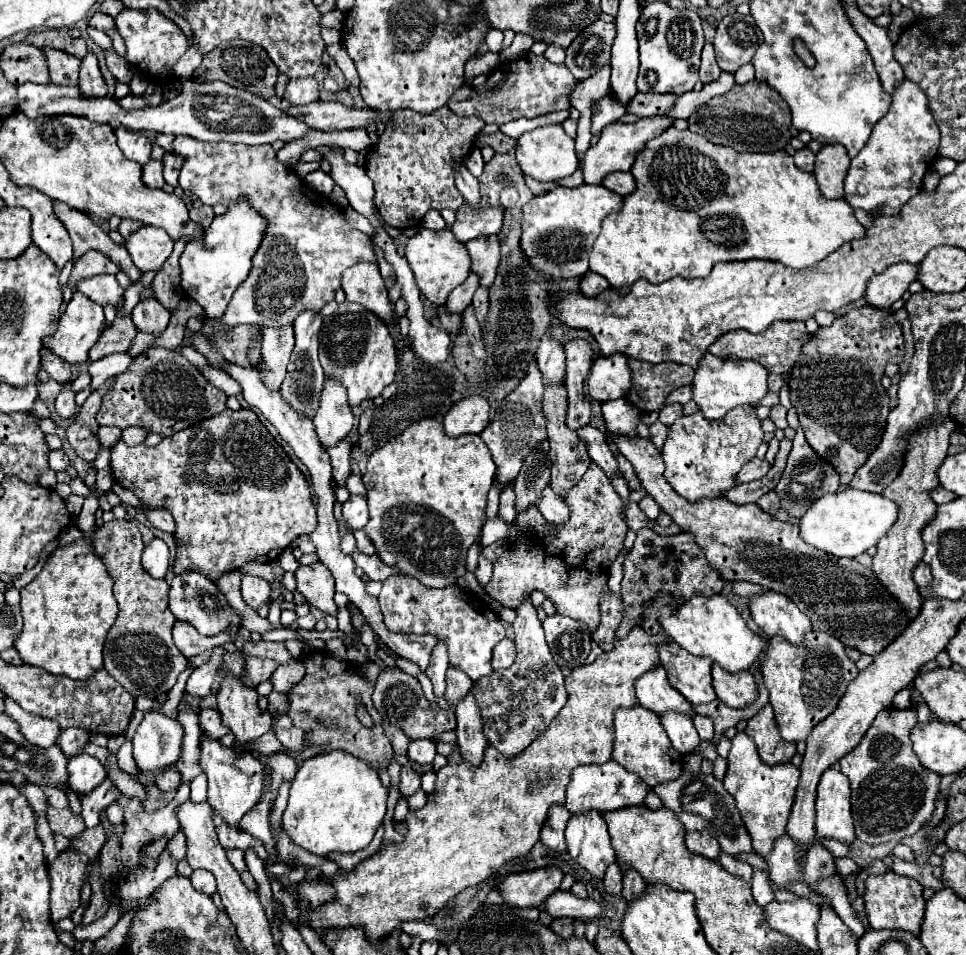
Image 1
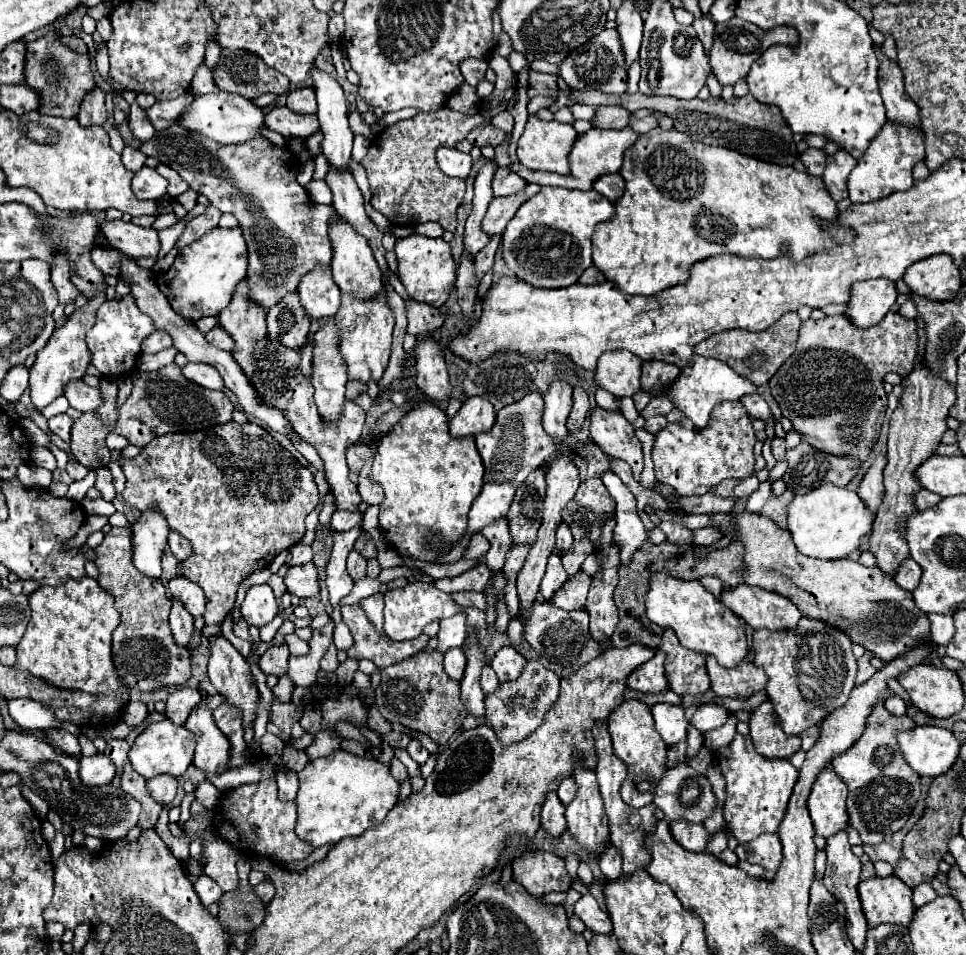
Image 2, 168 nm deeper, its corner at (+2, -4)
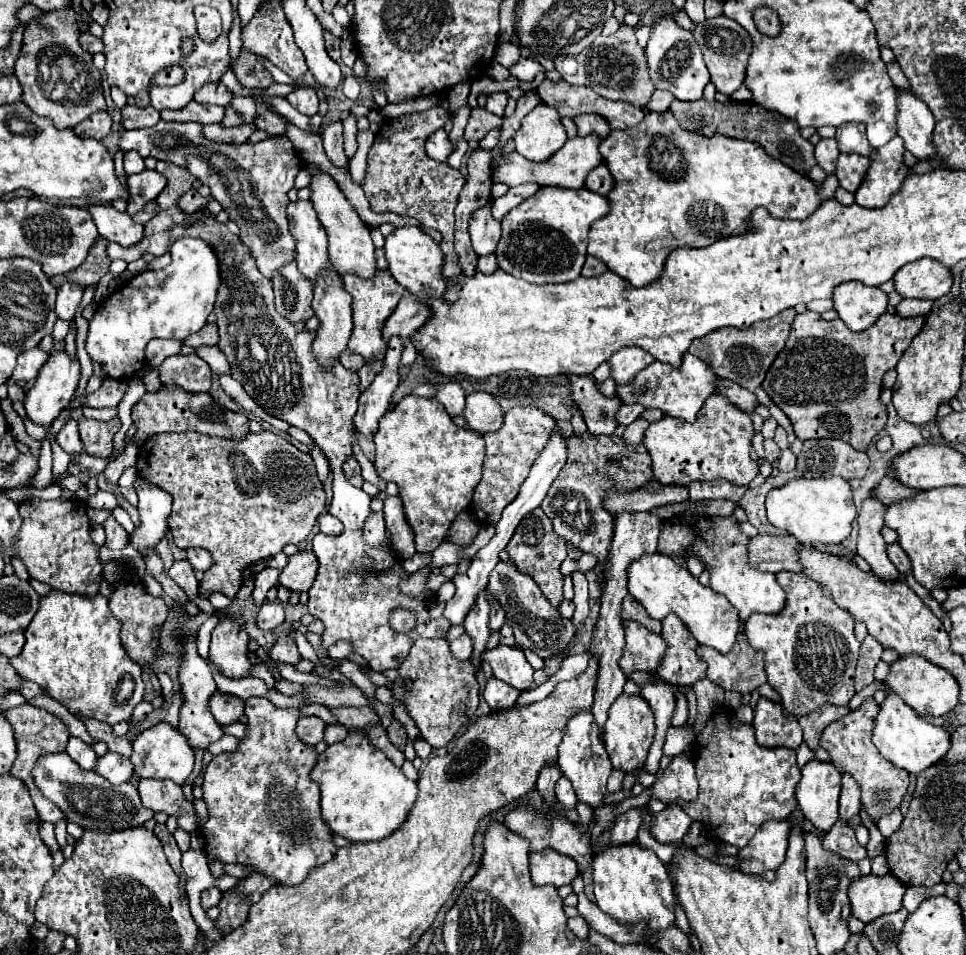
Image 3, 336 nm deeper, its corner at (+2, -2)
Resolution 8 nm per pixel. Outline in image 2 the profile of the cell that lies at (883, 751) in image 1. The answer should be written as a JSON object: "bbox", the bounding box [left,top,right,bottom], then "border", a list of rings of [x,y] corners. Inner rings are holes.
{"bbox":[832,702,920,844],"border":[[[884,702],[874,704],[872,712],[870,712],[870,716],[866,720],[866,728],[864,728],[860,740],[854,742],[846,752],[842,752],[842,754],[832,758],[834,772],[846,782],[846,786],[850,790],[850,794],[848,794],[848,814],[852,818],[850,822],[860,832],[864,844],[880,844],[886,834],[898,832],[906,824],[912,808],[916,806],[916,802],[920,798],[920,776],[904,762],[902,752],[900,752],[898,742],[896,742],[896,730],[900,730],[900,728],[902,730],[914,728],[914,720],[908,714],[900,716],[900,718],[892,716],[884,708]]]}

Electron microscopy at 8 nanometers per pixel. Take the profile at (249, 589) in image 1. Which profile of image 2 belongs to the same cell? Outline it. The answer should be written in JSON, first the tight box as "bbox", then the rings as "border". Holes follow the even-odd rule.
{"bbox":[240,584,278,626],"border":[[[268,584],[252,586],[246,594],[240,610],[248,624],[264,626],[264,624],[272,622],[278,614],[278,604],[276,604],[272,588]]]}

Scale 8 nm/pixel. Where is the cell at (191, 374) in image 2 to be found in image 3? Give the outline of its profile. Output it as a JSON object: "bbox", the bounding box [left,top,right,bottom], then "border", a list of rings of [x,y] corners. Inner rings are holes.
{"bbox":[158,354,212,392],"border":[[[196,354],[170,356],[158,366],[158,372],[164,384],[178,384],[188,392],[208,392],[212,386],[212,370]]]}

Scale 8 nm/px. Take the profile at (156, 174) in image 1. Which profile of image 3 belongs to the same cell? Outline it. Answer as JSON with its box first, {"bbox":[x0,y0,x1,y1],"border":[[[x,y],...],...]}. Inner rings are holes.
{"bbox":[126,170,166,216],"border":[[[144,170],[142,174],[128,176],[128,190],[130,190],[130,202],[127,203],[126,212],[134,216],[142,206],[150,200],[154,200],[166,186],[166,178],[158,174],[156,170]]]}

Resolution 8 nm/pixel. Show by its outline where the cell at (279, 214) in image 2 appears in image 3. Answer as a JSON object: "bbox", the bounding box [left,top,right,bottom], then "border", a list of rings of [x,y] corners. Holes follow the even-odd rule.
{"bbox":[120,120,302,278],"border":[[[160,120],[152,128],[144,130],[128,130],[120,138],[120,150],[136,150],[142,158],[156,158],[156,160],[166,160],[176,166],[186,168],[190,174],[196,176],[202,184],[206,184],[212,192],[212,198],[220,202],[224,212],[228,212],[230,220],[240,226],[240,238],[254,256],[258,270],[266,274],[266,278],[274,278],[282,266],[292,262],[296,258],[296,240],[288,230],[288,218],[286,218],[286,206],[290,204],[288,192],[294,188],[294,178],[302,168],[302,162],[292,146],[292,142],[286,136],[278,138],[268,138],[262,142],[244,142],[244,144],[226,144],[226,142],[212,142],[204,138],[202,134],[202,124],[200,122],[164,122]]]}

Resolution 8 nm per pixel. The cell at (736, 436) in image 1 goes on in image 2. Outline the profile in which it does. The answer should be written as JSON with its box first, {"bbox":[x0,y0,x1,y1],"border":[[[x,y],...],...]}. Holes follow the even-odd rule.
{"bbox":[652,402,756,496],"border":[[[726,402],[714,408],[710,424],[696,428],[688,418],[666,424],[656,434],[652,446],[652,460],[656,468],[656,480],[672,486],[682,496],[706,494],[714,484],[726,478],[744,480],[754,474],[754,448],[756,432],[746,408],[740,402]]]}

